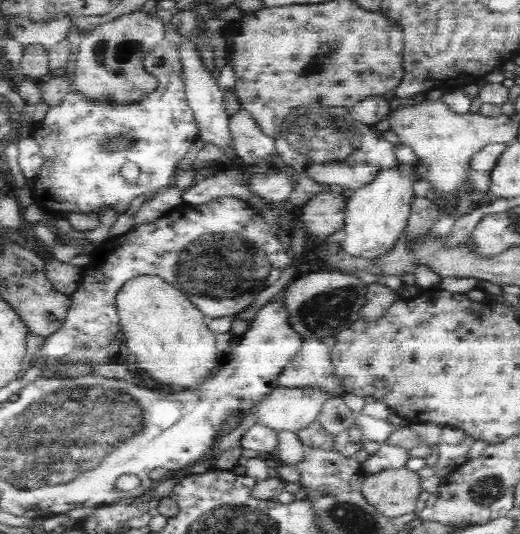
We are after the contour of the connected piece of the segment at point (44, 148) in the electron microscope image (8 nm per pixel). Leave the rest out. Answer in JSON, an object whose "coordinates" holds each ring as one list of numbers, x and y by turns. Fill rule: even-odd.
{"coordinates":[[165,39,156,43,150,51,146,51,146,55,142,55,142,66,146,74,157,80,157,87,146,92,143,90,134,101,119,101,114,94,86,96,71,89,58,105,48,108,44,119,33,123,29,137,36,141,40,146,40,153,46,158,38,173,28,181,34,205,67,220,70,219,69,215,75,213,98,216,98,213,104,213,108,209,120,215,130,209,136,197,167,188,170,176,177,170,180,159,198,138,198,122,187,102,181,81,178,46],[157,59,163,60,163,63,156,63],[128,161,136,163,141,171,136,183,128,183,120,174,120,169]]}

